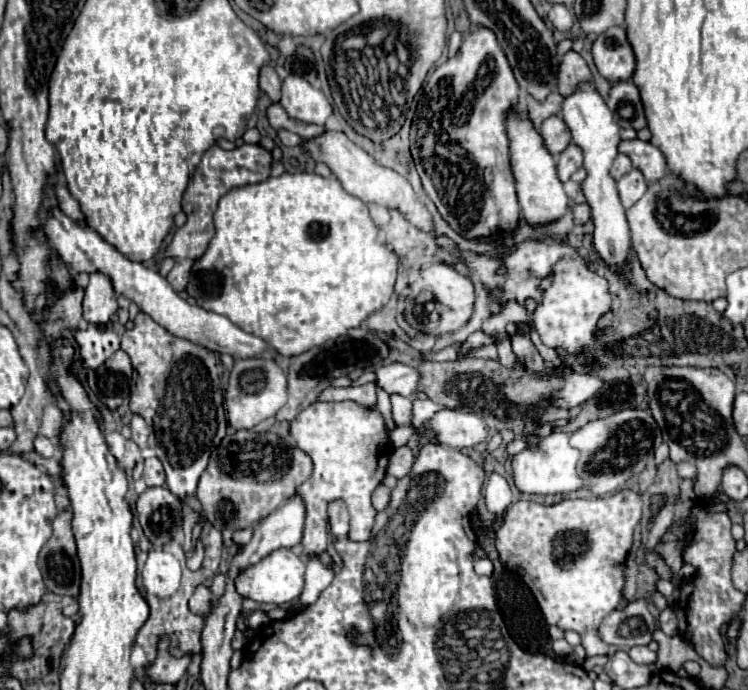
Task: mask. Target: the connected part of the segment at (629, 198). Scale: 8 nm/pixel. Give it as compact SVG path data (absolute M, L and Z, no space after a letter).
M632 169L630 173L626 173L618 181L618 195L620 195L620 201L622 201L624 209L632 207L646 193L646 189L648 189L646 179L638 169Z

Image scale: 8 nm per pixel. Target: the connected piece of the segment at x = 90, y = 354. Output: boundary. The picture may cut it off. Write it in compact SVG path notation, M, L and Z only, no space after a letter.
M88 325L86 331L76 331L74 341L80 349L80 359L84 369L100 367L112 353L120 349L120 339L110 329L98 329Z

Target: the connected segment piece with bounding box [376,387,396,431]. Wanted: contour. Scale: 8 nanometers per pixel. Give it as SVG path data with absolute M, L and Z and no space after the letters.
M378 387L378 403L376 403L376 407L378 407L378 411L384 415L384 421L386 421L386 427L388 427L388 431L392 431L394 427L396 427L396 423L392 421L392 413L390 413L390 395L382 389L382 387Z

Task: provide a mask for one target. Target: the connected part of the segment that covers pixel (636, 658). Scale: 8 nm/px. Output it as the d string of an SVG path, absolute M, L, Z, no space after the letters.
M632 647L632 649L628 651L628 655L630 655L630 659L632 659L634 663L652 665L652 663L658 661L658 655L656 655L654 651L650 651L648 647Z

